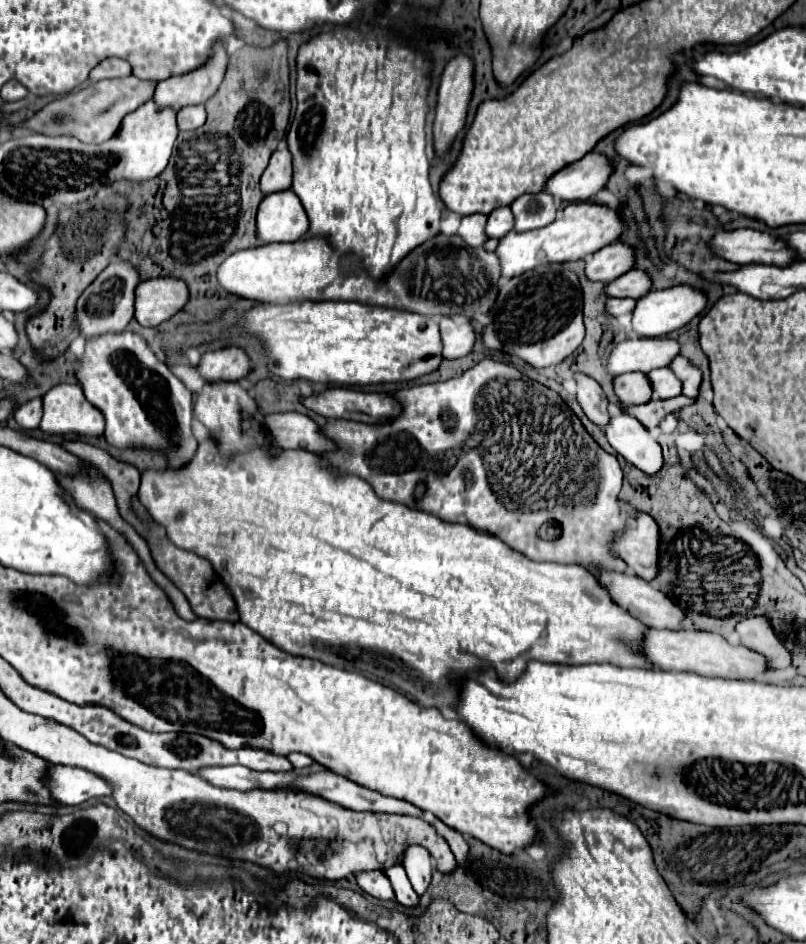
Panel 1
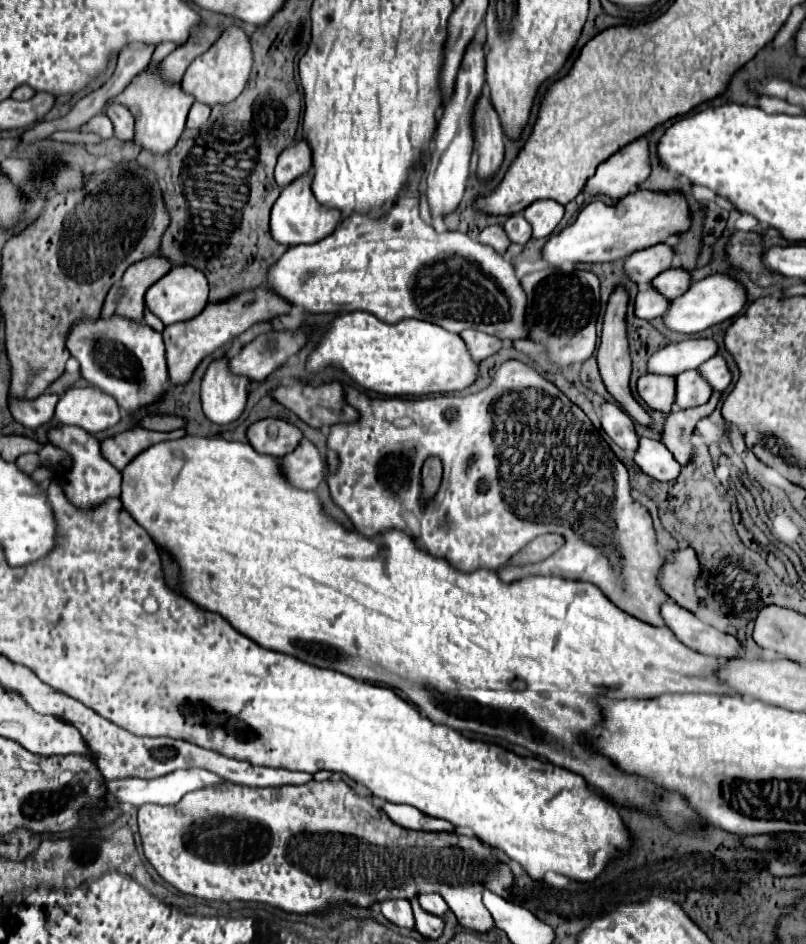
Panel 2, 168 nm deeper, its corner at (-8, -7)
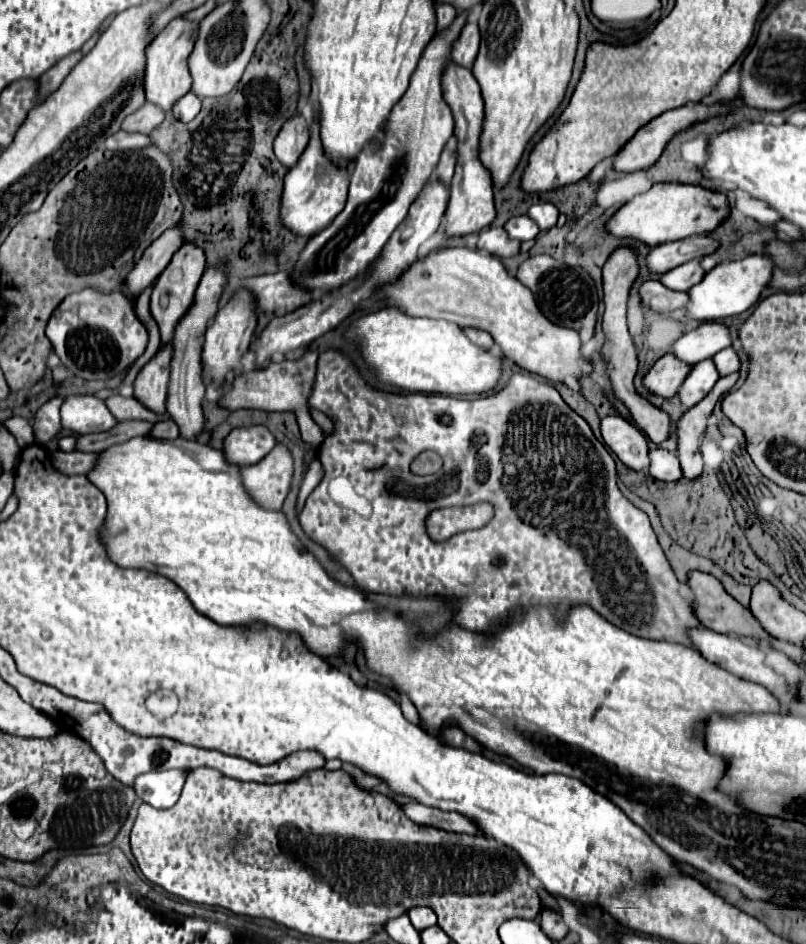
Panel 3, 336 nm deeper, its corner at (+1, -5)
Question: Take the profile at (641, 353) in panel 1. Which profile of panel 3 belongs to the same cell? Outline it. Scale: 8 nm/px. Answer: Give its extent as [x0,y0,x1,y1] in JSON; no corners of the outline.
[671,323,731,365]

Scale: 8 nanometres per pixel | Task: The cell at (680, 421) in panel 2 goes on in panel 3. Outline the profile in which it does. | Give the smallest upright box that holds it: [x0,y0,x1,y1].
[677,373,737,479]

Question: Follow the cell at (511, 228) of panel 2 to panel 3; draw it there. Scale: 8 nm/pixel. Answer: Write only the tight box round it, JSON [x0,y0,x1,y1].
[505,215,539,241]

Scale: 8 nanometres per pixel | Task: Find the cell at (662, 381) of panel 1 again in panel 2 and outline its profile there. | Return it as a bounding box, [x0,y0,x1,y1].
[676,369,712,409]

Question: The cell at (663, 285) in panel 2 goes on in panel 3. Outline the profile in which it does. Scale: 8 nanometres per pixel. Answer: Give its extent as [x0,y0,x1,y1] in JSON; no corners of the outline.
[659,261,705,291]

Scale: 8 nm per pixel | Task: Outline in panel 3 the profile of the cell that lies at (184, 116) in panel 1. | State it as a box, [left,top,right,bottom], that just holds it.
[173,91,201,123]

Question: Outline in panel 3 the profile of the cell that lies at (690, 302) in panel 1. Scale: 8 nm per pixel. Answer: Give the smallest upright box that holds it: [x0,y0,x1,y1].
[685,255,773,321]

